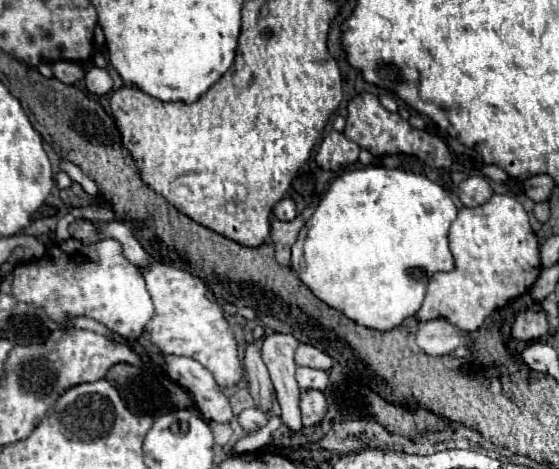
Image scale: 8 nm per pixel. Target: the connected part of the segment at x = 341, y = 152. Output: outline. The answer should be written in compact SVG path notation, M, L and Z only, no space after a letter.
M334 132L332 136L326 136L320 144L318 156L316 156L316 164L324 170L340 170L346 168L348 164L354 164L358 160L360 148L358 144L350 142L342 132Z

